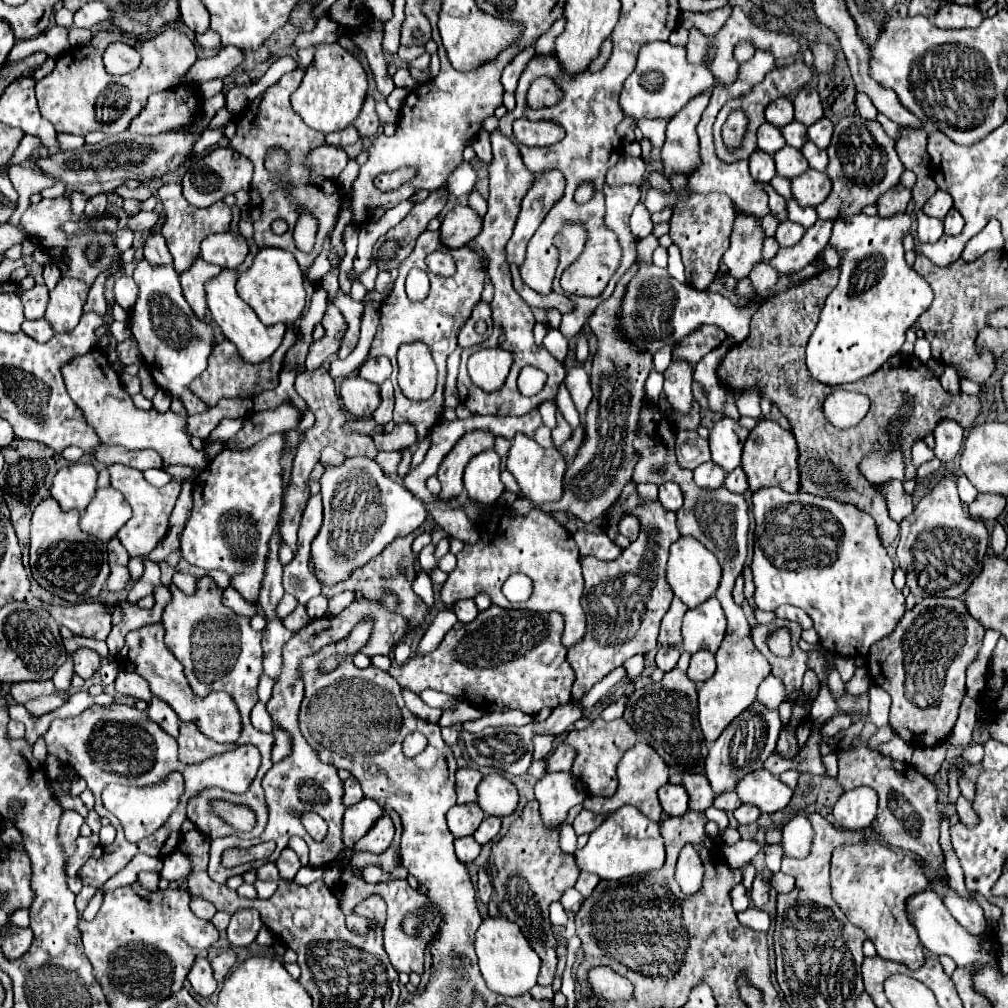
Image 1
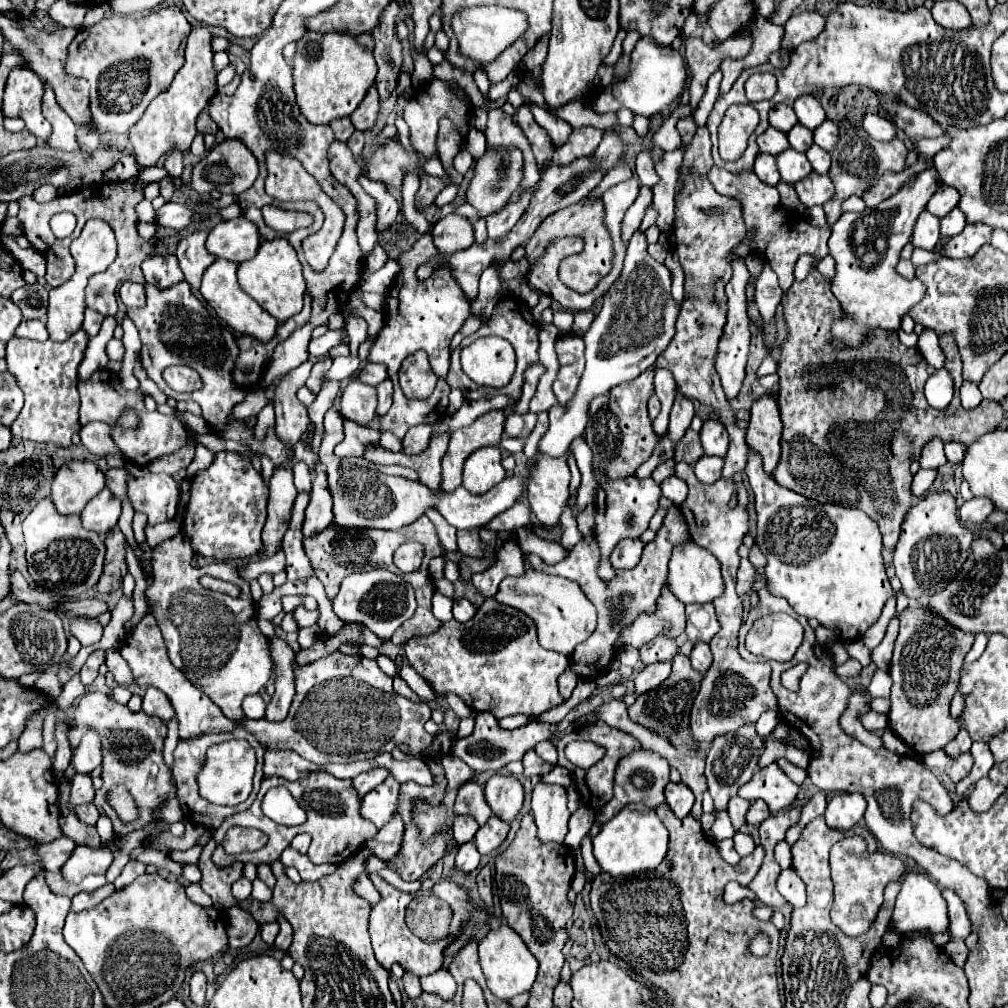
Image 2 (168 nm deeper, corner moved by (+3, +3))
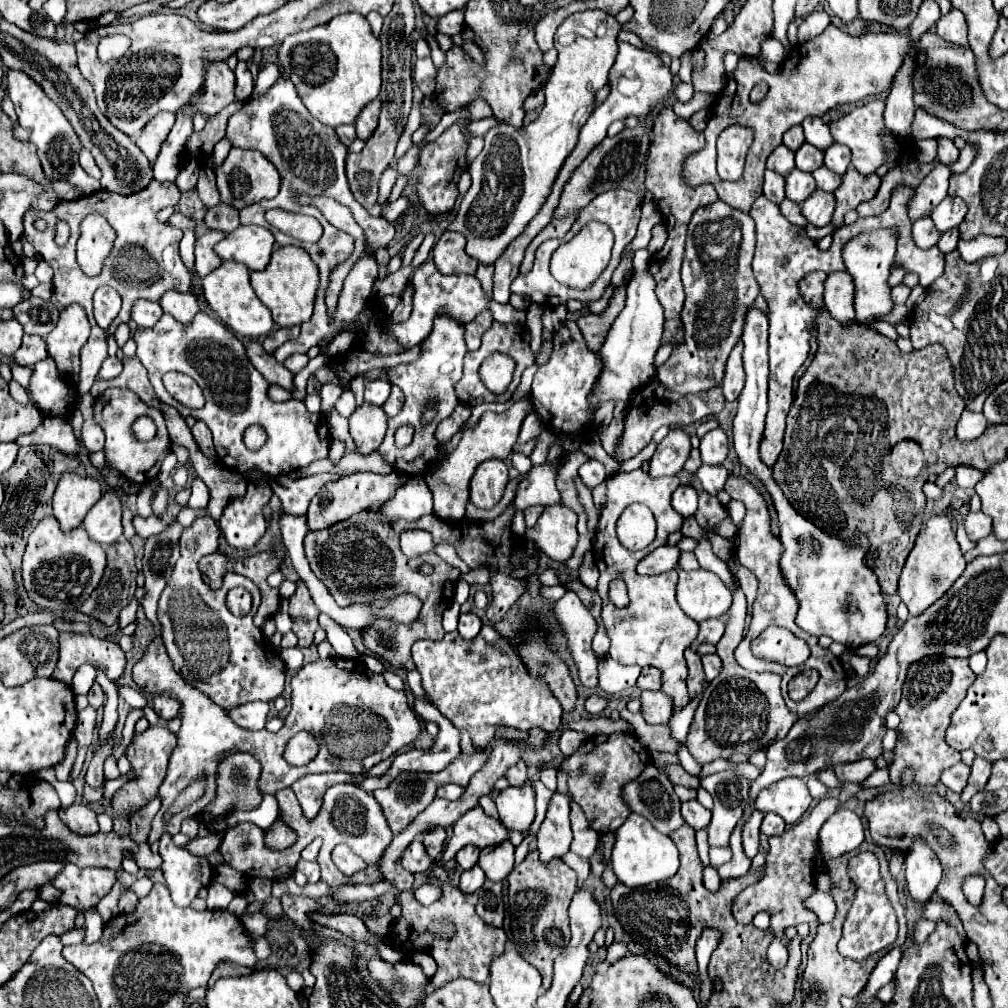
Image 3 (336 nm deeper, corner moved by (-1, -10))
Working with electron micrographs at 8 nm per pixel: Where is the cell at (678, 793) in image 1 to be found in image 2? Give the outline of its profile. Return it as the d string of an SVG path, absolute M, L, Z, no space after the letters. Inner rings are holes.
M669 783L665 787L665 797L667 797L667 803L669 803L671 811L679 819L687 817L691 807L693 807L693 803L695 803L695 797L693 797L691 789L687 785L683 785L683 783Z

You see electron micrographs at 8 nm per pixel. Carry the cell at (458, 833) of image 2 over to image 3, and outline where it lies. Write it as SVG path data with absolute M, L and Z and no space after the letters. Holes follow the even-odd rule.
M465 846L465 848L461 848L457 854L455 854L455 860L457 860L457 864L463 868L463 870L469 870L469 868L473 868L475 864L477 864L477 858L479 858L479 848L475 848L475 846Z

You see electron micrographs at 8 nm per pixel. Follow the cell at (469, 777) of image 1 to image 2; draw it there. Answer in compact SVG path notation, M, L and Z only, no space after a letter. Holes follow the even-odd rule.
M469 781L459 789L453 805L453 815L471 815L479 825L487 823L487 819L491 817L491 807L487 805L479 783Z

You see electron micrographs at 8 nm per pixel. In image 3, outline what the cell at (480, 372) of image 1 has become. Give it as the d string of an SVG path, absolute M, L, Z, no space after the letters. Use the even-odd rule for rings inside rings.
M493 352L479 368L479 378L485 384L485 388L489 392L501 394L507 390L507 386L513 380L513 372L515 372L515 362L511 356L501 354L501 352Z

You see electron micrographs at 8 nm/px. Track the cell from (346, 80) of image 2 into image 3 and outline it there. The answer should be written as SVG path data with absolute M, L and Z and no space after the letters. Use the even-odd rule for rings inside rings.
M339 14L319 28L287 36L279 48L279 62L309 114L331 128L353 124L359 112L379 94L381 44L359 14Z

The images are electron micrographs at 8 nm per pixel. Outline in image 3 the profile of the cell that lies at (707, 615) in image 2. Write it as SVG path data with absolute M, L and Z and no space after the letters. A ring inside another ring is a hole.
M711 618L711 620L705 620L699 624L699 636L697 636L697 644L717 644L721 640L725 632L725 626L719 618Z

